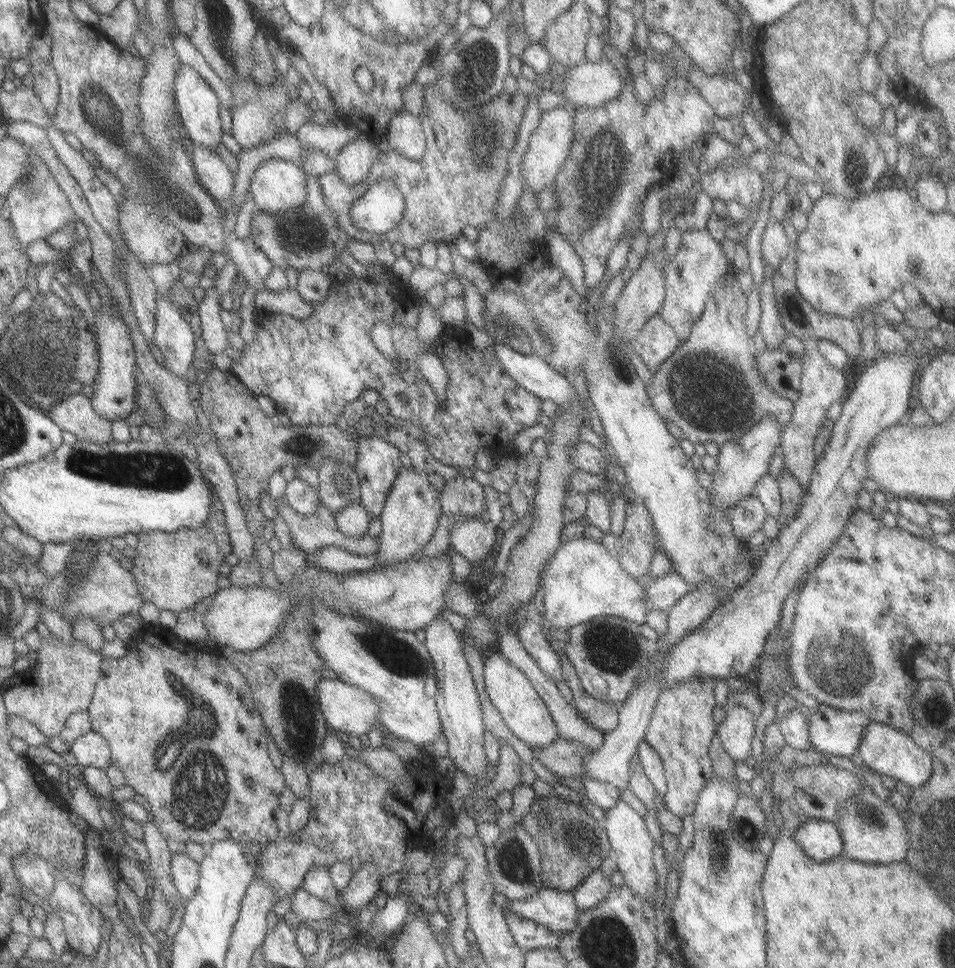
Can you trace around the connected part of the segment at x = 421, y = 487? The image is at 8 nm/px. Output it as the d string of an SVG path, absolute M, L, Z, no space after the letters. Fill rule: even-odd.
M402 468L379 516L382 521L382 531L377 540L376 568L386 568L401 562L408 562L417 552L427 546L442 516L438 495L439 493L431 486L426 474L414 468Z

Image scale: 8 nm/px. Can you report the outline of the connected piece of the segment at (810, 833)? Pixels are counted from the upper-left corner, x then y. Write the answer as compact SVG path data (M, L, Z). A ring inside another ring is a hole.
M803 818L802 826L797 829L792 837L794 838L794 842L802 848L802 852L816 862L824 863L842 856L842 838L840 838L840 832L838 832L838 828L836 828L834 823Z

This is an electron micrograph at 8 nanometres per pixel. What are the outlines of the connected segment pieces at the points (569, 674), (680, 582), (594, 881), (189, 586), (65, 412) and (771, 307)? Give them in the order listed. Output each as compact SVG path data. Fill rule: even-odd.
M548 634L550 644L554 644L554 650L559 656L563 670L563 680L566 681L568 688L572 690L573 706L577 710L586 714L586 718L592 722L592 726L601 733L610 732L619 725L619 714L613 705L602 702L593 696L590 696L584 689L581 680L578 678L575 668L567 659L566 654L562 651L557 641Z
M676 572L657 577L644 585L645 605L648 612L669 610L690 590L685 580Z
M594 870L594 873L588 875L573 891L576 907L580 911L585 911L604 901L612 888L610 878L604 877L601 870Z
M212 486L210 490L213 495L211 512L200 528L196 530L183 528L178 532L152 532L137 535L138 544L133 555L131 573L143 602L154 604L160 611L169 610L177 614L193 608L218 591L216 584L218 570L226 556L232 552L232 545L225 525L223 508ZM200 554L206 554L210 563L203 564Z
M82 393L71 395L50 407L47 414L61 430L74 434L79 440L100 445L113 441L113 422L98 416L92 408L90 398Z
M770 279L764 280L760 287L761 319L759 330L768 349L780 349L787 333L784 331L782 321L773 297L773 286Z

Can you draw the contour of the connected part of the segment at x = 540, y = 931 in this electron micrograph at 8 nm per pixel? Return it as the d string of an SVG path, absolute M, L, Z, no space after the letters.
M505 912L505 919L516 944L520 949L528 952L535 949L556 949L561 938L541 924L531 920L524 920Z

